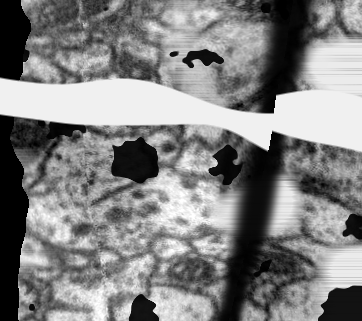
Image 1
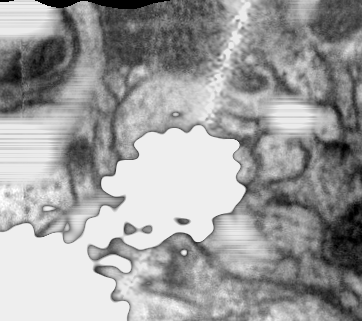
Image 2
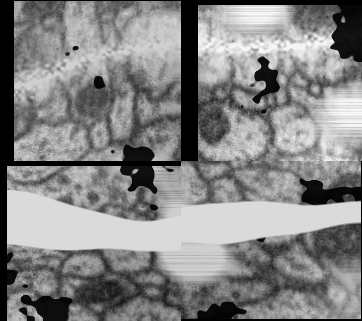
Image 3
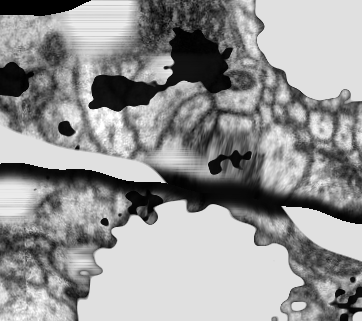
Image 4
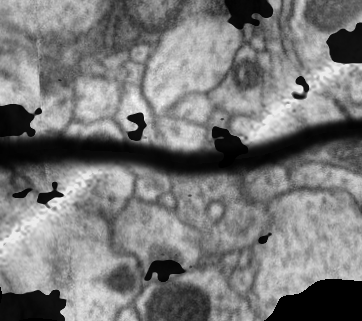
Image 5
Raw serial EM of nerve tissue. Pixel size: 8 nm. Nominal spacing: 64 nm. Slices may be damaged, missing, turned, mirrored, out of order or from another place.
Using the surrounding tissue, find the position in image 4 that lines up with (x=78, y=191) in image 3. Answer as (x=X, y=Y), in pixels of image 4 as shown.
(x=66, y=220)

